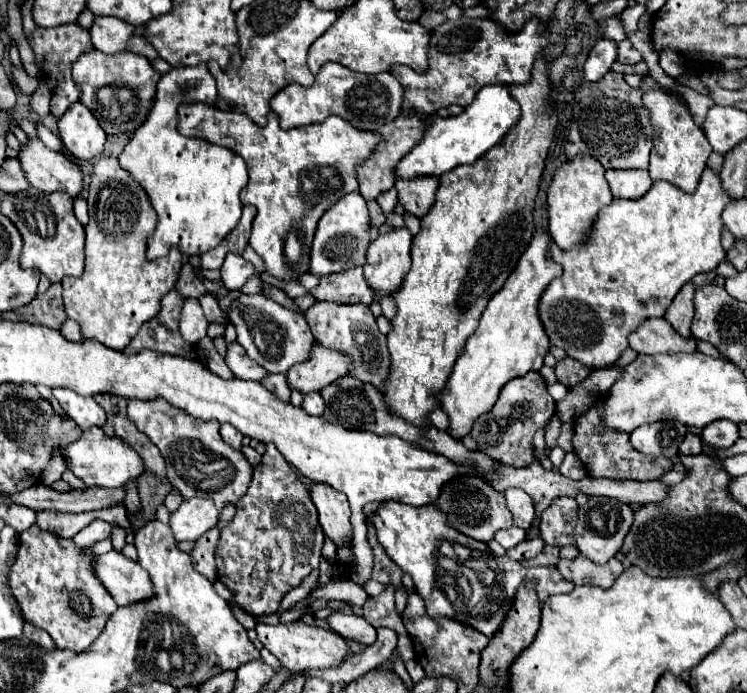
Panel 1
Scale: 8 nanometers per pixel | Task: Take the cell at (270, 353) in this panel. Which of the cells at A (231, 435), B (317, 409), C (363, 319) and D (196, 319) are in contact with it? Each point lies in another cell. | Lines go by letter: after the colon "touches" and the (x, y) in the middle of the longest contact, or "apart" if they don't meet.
A: apart
B: apart
C: touches (309, 327)
D: apart

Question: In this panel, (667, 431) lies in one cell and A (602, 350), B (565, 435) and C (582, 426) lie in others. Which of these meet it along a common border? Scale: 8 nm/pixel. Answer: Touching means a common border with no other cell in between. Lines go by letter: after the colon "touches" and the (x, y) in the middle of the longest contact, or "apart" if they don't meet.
A: apart
B: apart
C: touches (645, 453)

